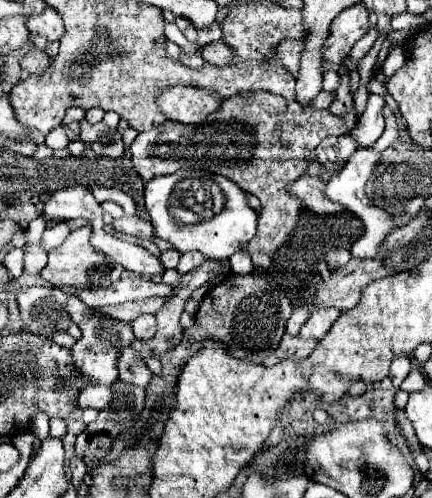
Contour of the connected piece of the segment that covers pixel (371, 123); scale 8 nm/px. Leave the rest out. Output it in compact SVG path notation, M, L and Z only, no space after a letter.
M369 95L365 113L357 119L353 129L349 131L349 135L357 141L359 147L369 147L381 137L381 133L385 129L385 121L381 115L383 105L385 105L385 99L381 95Z

